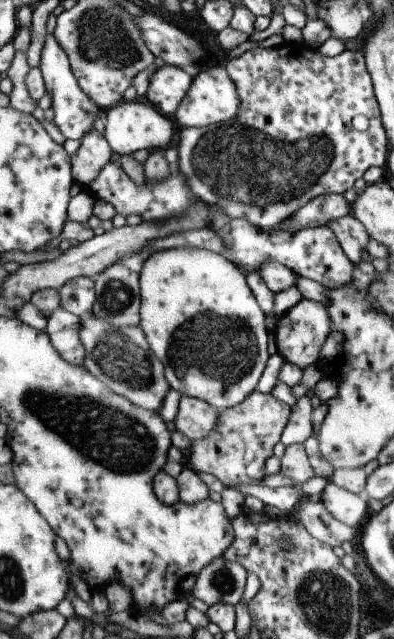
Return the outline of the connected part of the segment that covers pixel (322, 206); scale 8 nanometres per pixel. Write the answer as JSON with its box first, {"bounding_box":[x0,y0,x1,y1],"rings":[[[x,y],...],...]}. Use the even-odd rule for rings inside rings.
{"bounding_box":[278,194,353,232],"rings":[[[328,194],[312,200],[307,206],[300,208],[295,216],[288,218],[278,228],[288,229],[290,232],[300,232],[304,228],[318,228],[326,226],[332,220],[344,218],[353,213],[353,203],[346,200],[342,194]]]}

